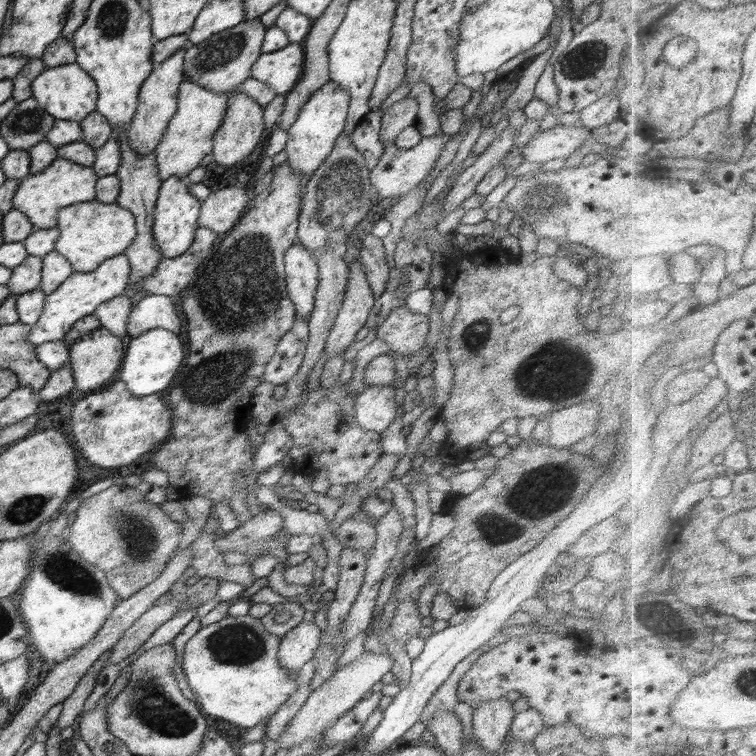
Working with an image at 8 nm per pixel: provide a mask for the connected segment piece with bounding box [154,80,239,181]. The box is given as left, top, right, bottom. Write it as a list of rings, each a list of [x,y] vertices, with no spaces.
[[[189,80],[180,83],[177,111],[170,119],[161,141],[154,150],[160,180],[174,176],[186,180],[189,172],[200,166],[200,160],[213,149],[213,136],[223,123],[228,97],[236,92],[239,92],[239,89],[231,92],[212,92]]]

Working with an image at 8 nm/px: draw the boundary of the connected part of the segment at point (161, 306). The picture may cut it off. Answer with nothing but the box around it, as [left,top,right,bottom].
[127,294,182,338]

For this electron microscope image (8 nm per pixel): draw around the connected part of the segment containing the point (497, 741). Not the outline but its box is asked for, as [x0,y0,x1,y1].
[473,696,517,753]

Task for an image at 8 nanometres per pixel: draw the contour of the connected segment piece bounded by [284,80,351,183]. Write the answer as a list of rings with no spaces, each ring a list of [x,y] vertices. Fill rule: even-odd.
[[[328,81],[323,84],[322,88],[319,88],[308,99],[308,102],[302,106],[296,122],[290,126],[287,130],[288,136],[286,141],[285,151],[287,156],[287,162],[289,167],[292,167],[302,178],[303,182],[310,178],[311,174],[324,162],[325,158],[332,152],[336,139],[345,132],[345,124],[349,109],[351,96],[348,91],[345,91],[337,82]]]

